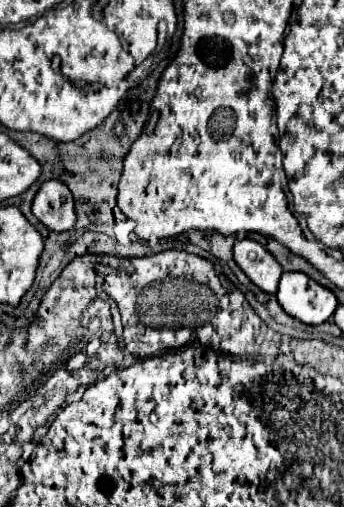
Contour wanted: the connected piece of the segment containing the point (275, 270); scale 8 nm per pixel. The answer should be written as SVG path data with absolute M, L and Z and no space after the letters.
M240 239L234 243L234 261L262 291L276 293L278 279L282 275L280 263L252 239Z

